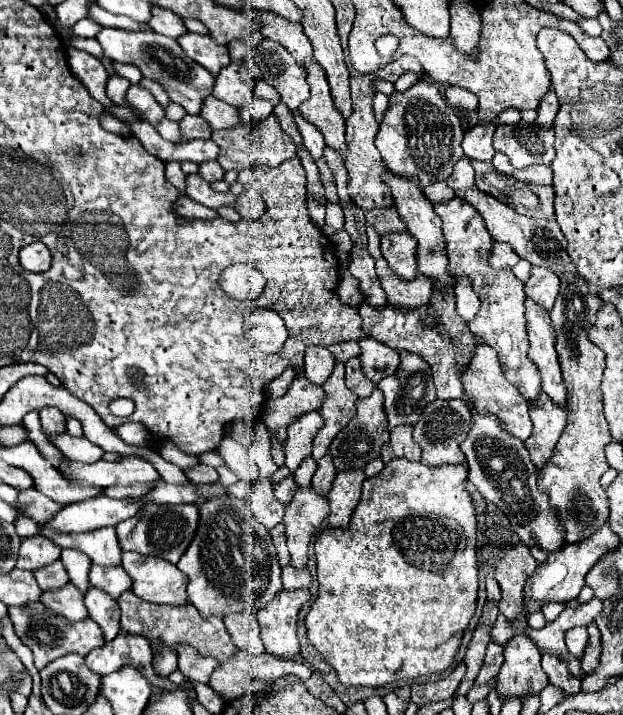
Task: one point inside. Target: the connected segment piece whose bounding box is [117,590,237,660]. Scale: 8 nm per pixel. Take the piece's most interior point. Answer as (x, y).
(171, 626)

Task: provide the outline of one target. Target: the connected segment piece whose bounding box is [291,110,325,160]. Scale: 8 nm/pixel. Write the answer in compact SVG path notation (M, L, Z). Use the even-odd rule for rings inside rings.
M293 110L291 114L293 114L293 120L295 120L295 124L297 124L297 128L299 128L301 136L303 136L305 148L311 152L311 156L313 156L315 160L319 160L321 154L323 154L323 148L325 148L323 134L321 134L315 126L311 126L311 122L307 122L307 120L299 114L299 110Z

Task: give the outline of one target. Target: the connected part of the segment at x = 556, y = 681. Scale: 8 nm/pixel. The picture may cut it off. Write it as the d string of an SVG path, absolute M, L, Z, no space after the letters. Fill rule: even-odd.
M551 652L542 653L541 666L549 678L550 684L565 688L567 694L575 694L581 690L581 680L571 676L565 662L559 660L557 654Z

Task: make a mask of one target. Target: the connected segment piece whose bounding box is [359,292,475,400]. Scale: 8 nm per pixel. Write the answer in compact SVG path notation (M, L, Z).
M433 292L431 306L417 310L417 316L421 322L391 322L391 306L387 306L385 310L373 310L371 306L361 304L359 316L363 320L363 330L367 336L371 336L377 342L383 342L391 348L397 348L397 350L403 348L403 350L417 352L419 356L423 356L423 360L433 368L433 382L435 382L437 398L443 398L443 400L451 400L451 398L463 400L465 398L459 366L463 362L471 360L473 350L475 350L475 338L473 338L469 326L463 322L463 318L459 318L459 314L455 312L455 296L451 296L451 294L437 296Z

